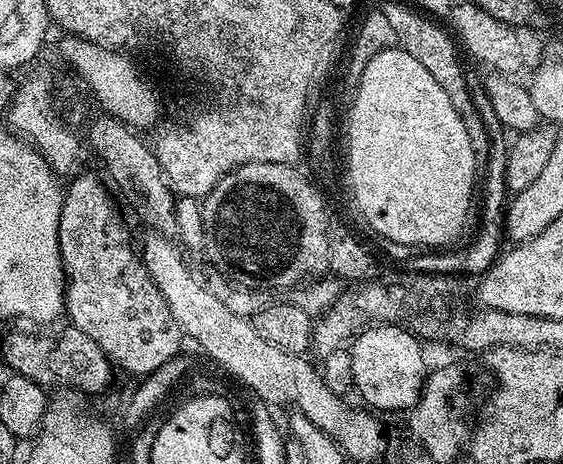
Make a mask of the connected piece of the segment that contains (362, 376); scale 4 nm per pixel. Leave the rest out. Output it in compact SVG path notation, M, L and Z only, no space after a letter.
M380 322L368 326L349 344L353 358L354 391L363 395L364 405L380 413L414 408L423 395L423 381L429 375L427 360L423 357L422 346L419 345L420 337L414 331L406 332L399 326L395 322Z

